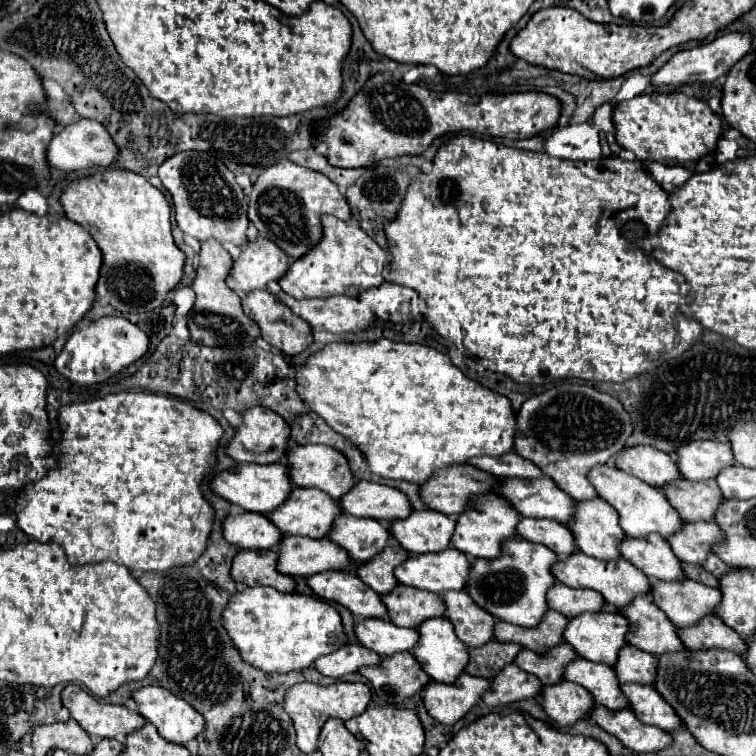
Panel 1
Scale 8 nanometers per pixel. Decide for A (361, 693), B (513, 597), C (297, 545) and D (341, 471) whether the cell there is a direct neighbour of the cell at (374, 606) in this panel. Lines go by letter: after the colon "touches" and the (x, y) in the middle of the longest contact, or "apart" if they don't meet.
A: apart
B: apart
C: touches (324, 571)
D: apart

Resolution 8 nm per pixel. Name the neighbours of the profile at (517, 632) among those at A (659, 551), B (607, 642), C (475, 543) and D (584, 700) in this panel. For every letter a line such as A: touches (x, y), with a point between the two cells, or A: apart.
A: apart
B: touches (563, 629)
C: apart
D: apart

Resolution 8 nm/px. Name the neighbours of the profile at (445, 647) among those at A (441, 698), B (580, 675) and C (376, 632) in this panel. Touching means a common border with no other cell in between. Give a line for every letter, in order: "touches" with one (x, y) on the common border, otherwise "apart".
A: touches (447, 683)
B: apart
C: touches (417, 641)

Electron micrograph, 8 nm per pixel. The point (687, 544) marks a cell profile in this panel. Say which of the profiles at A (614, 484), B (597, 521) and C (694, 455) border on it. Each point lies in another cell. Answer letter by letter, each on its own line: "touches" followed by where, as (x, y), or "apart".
A: touches (677, 531)
B: apart
C: apart

